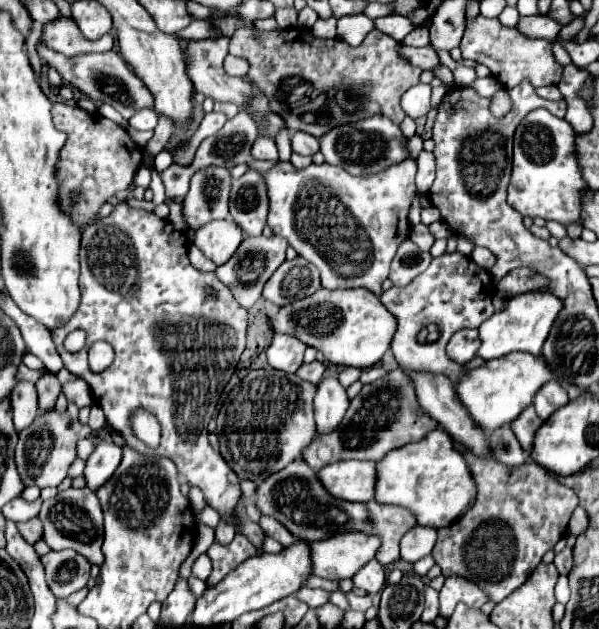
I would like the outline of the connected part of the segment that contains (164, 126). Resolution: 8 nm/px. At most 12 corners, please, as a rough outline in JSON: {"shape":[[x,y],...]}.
{"shape":[[157,114],[153,154],[161,152],[173,136],[173,120]]}

